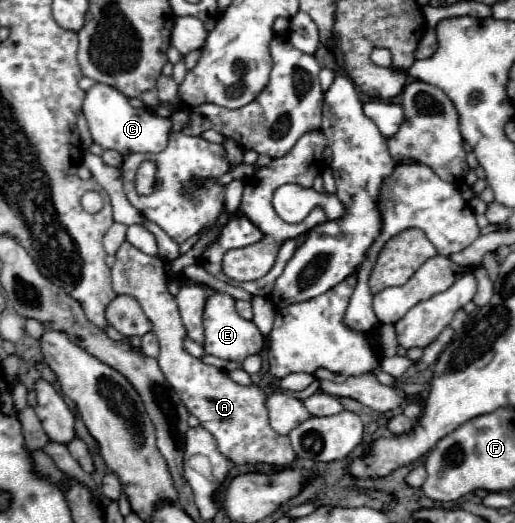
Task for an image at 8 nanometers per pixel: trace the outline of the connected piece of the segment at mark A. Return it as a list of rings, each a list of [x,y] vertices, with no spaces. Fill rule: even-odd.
[[[124,241],[116,253],[116,261],[112,265],[112,285],[118,295],[132,295],[138,299],[142,311],[152,323],[152,331],[160,343],[158,365],[166,377],[166,381],[174,387],[180,401],[186,409],[198,417],[200,425],[210,431],[218,443],[218,451],[236,465],[276,465],[288,467],[296,459],[294,449],[290,447],[290,439],[278,435],[268,423],[266,409],[266,391],[258,385],[238,385],[234,383],[226,371],[206,365],[200,359],[192,357],[186,347],[186,327],[182,327],[182,317],[176,305],[176,297],[168,293],[168,273],[164,269],[164,261],[160,257],[150,257],[138,251],[134,245]]]

